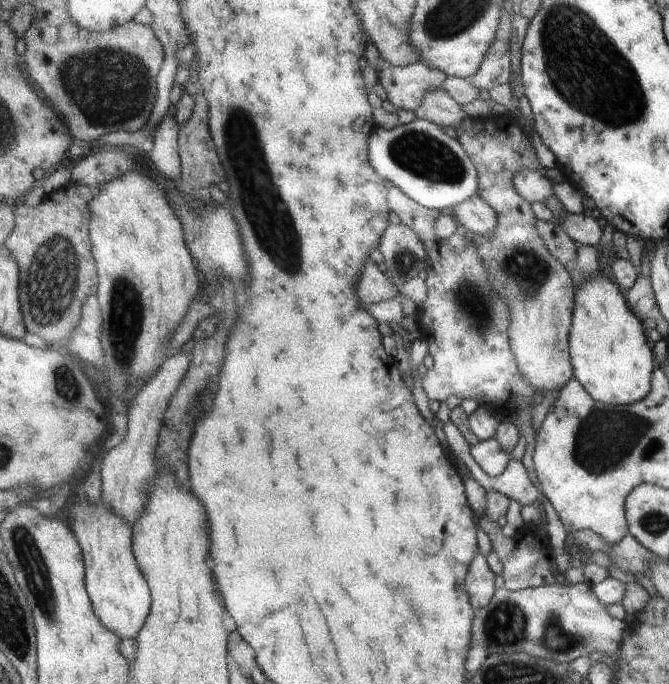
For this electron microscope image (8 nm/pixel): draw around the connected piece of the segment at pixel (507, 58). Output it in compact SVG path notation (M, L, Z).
M495 41L487 58L483 60L482 68L470 77L471 86L482 90L495 90L511 81L513 64L511 64L511 44L509 41Z

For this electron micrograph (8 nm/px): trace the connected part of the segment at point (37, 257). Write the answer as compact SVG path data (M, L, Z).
M70 184L53 194L45 195L38 206L27 206L21 202L14 209L15 230L4 244L9 254L15 258L15 262L19 265L20 290L23 290L21 296L23 296L22 306L25 320L27 320L27 330L49 340L53 346L57 346L55 338L71 336L71 332L77 328L75 324L79 324L79 320L81 320L83 302L89 296L98 293L98 264L92 252L90 232L91 200L95 196L97 194L92 188L81 186L81 184Z

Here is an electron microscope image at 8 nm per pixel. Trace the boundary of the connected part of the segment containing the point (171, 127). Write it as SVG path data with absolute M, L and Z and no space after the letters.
M167 114L165 120L157 126L154 147L148 152L152 168L158 170L169 180L179 180L182 175L182 162L179 154L180 124L173 114Z

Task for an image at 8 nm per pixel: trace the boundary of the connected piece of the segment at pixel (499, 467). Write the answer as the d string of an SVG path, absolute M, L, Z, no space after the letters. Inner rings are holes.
M495 438L471 445L470 453L486 474L492 477L501 476L511 462L511 456Z

